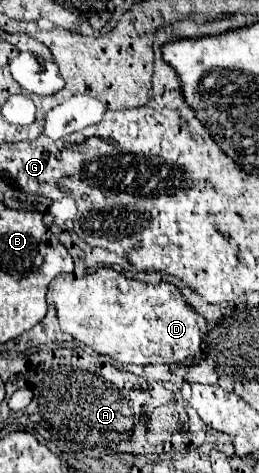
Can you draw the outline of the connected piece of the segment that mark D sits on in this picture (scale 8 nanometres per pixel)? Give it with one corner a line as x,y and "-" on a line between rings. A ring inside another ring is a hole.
98,268
86,278
62,278
52,284
52,302
58,312
60,328
72,334
82,344
90,346
96,354
110,356
122,364
169,364
183,363
196,354
202,338
206,336
206,320
194,312
182,298
182,294
168,282
142,284
112,268

